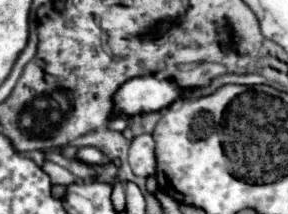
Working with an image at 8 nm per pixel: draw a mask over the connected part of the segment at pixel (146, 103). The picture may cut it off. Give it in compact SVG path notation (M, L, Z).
M153 75L133 77L125 81L113 95L113 109L117 117L133 117L141 113L153 113L169 107L181 89L173 81L157 79Z

